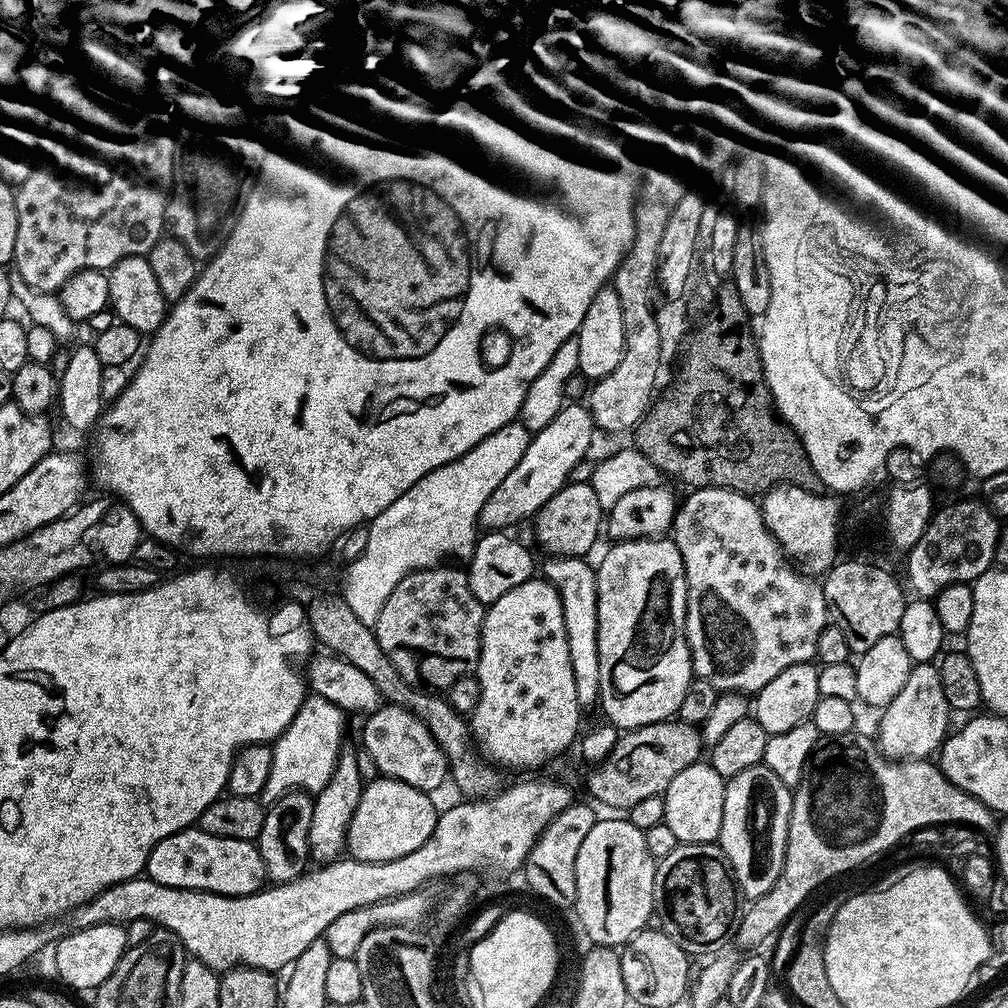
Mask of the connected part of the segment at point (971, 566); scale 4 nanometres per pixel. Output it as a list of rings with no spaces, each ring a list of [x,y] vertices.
[[[960,500],[957,504],[952,504],[949,508],[944,508],[935,513],[932,521],[926,526],[922,538],[914,547],[907,549],[908,556],[908,584],[913,588],[915,595],[920,598],[934,598],[946,586],[951,584],[967,584],[975,582],[983,572],[989,571],[993,567],[996,559],[996,547],[1000,537],[1001,521],[996,513],[988,509],[988,505],[976,500]]]

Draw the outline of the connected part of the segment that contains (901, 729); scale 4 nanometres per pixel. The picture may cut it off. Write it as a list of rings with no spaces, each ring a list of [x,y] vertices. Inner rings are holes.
[[[913,663],[910,678],[906,686],[879,713],[880,729],[874,732],[874,739],[883,755],[889,760],[928,760],[939,753],[941,744],[949,735],[948,716],[950,709],[946,702],[946,693],[942,690],[942,678],[935,663]]]

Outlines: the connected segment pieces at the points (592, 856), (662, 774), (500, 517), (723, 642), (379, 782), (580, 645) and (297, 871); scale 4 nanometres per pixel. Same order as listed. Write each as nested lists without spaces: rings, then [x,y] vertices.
[[[627,818],[620,820],[597,819],[596,824],[586,834],[582,847],[578,849],[578,862],[574,866],[576,875],[576,903],[574,912],[580,915],[580,924],[591,943],[605,948],[623,946],[639,932],[647,929],[647,918],[657,907],[656,865],[658,861],[646,850],[644,829],[631,824]]]
[[[679,718],[625,731],[617,739],[614,750],[591,769],[592,777],[588,780],[591,799],[601,800],[608,808],[627,810],[645,798],[663,796],[674,777],[686,770],[686,766],[697,763],[701,759],[700,751],[705,748],[701,729]]]
[[[583,403],[557,407],[554,418],[548,420],[542,430],[531,437],[522,460],[506,474],[502,486],[490,494],[486,506],[480,511],[480,524],[488,530],[508,530],[519,520],[535,517],[540,508],[558,490],[569,483],[572,471],[580,464],[580,459],[592,444],[592,413]]]
[[[697,488],[687,493],[689,496],[679,501],[676,517],[672,519],[671,531],[678,550],[682,554],[684,573],[686,574],[686,626],[684,633],[690,646],[692,655],[692,671],[695,679],[710,682],[717,692],[743,692],[755,694],[770,682],[782,670],[786,670],[795,664],[809,663],[815,657],[818,634],[822,634],[824,625],[829,623],[828,607],[824,597],[824,585],[819,579],[813,578],[794,566],[793,561],[785,556],[780,543],[774,538],[774,534],[766,526],[764,515],[760,513],[759,503],[751,496],[745,496],[743,492],[735,492],[729,488]]]
[[[387,778],[369,779],[364,786],[364,793],[358,802],[358,810],[354,810],[354,818],[350,820],[348,827],[348,843],[346,852],[351,859],[362,862],[390,862],[394,858],[402,858],[418,850],[436,825],[438,808],[432,805],[433,797],[429,793],[418,790],[406,782],[398,782]]]
[[[552,556],[542,564],[542,576],[554,586],[562,602],[562,618],[566,622],[566,638],[570,646],[570,666],[574,670],[574,694],[578,694],[581,709],[595,709],[600,699],[598,590],[595,567],[579,556]]]
[[[303,790],[287,792],[285,796],[278,798],[278,802],[267,805],[258,847],[262,854],[262,862],[266,866],[266,877],[273,885],[289,884],[292,880],[305,875],[310,864],[310,817],[313,815],[314,799]]]

